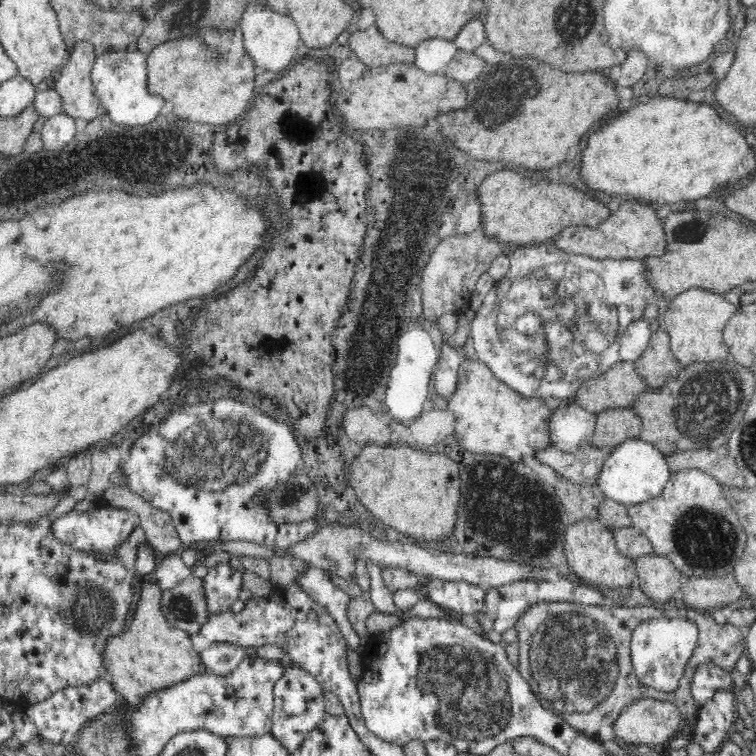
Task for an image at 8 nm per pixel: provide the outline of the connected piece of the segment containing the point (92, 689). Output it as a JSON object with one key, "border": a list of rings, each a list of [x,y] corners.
{"border":[[[108,676],[89,685],[55,690],[48,698],[29,705],[24,713],[37,728],[38,735],[54,743],[71,746],[82,721],[122,702],[125,702],[124,695],[116,689],[116,685]]]}

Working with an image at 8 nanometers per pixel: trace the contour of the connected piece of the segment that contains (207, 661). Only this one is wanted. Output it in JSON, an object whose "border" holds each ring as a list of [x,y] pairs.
{"border":[[[211,643],[208,648],[200,652],[206,672],[216,674],[230,674],[237,668],[246,655],[246,649],[232,643]]]}

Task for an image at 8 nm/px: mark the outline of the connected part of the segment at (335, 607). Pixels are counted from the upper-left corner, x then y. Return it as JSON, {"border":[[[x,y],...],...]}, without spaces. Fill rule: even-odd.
{"border":[[[304,562],[304,566],[298,570],[291,584],[298,591],[296,594],[302,593],[304,597],[319,604],[337,624],[347,644],[359,651],[360,637],[347,619],[348,601],[351,598],[332,584],[325,576],[324,569]]]}

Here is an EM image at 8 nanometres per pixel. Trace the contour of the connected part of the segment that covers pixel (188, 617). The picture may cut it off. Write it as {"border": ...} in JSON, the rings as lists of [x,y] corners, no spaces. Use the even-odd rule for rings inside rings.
{"border":[[[191,576],[175,588],[162,590],[161,611],[169,625],[192,635],[208,616],[203,598],[202,580]]]}

